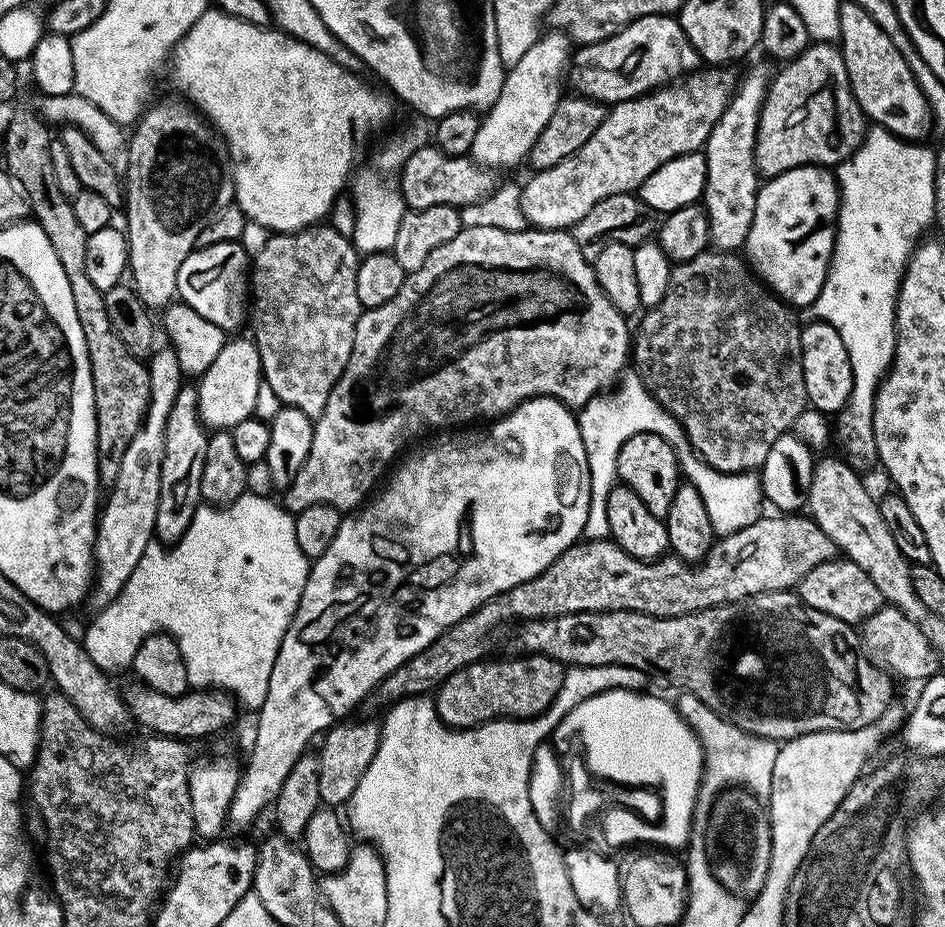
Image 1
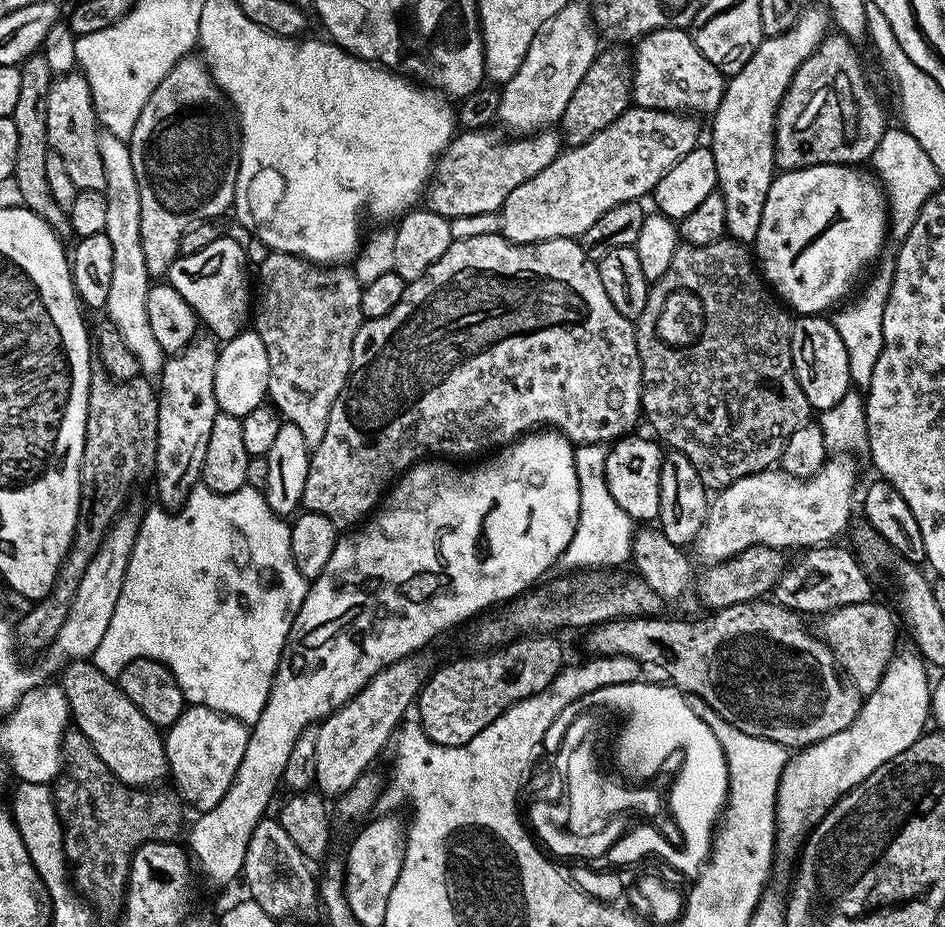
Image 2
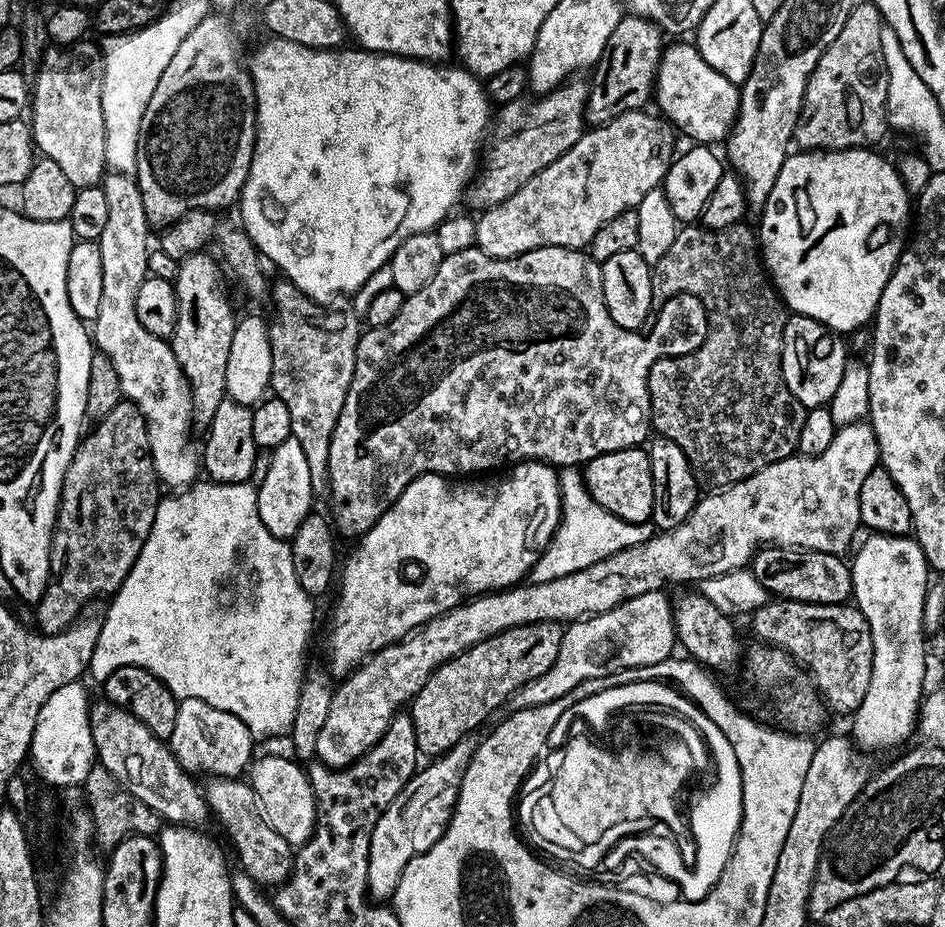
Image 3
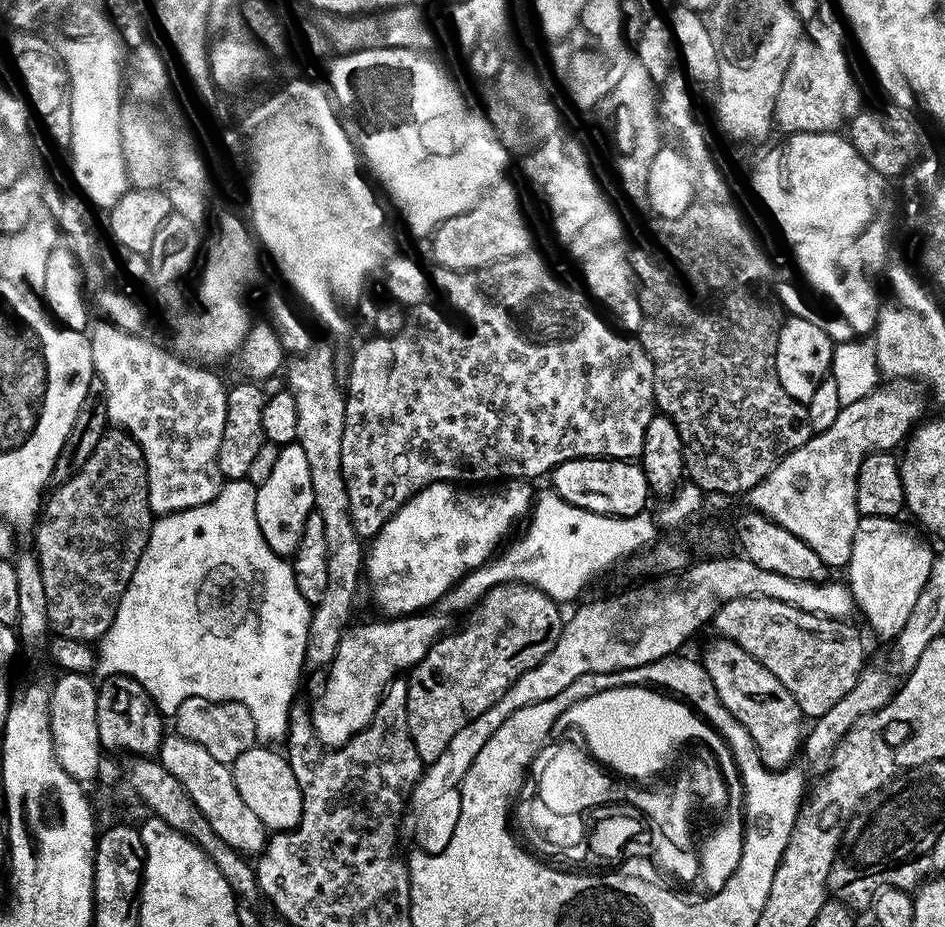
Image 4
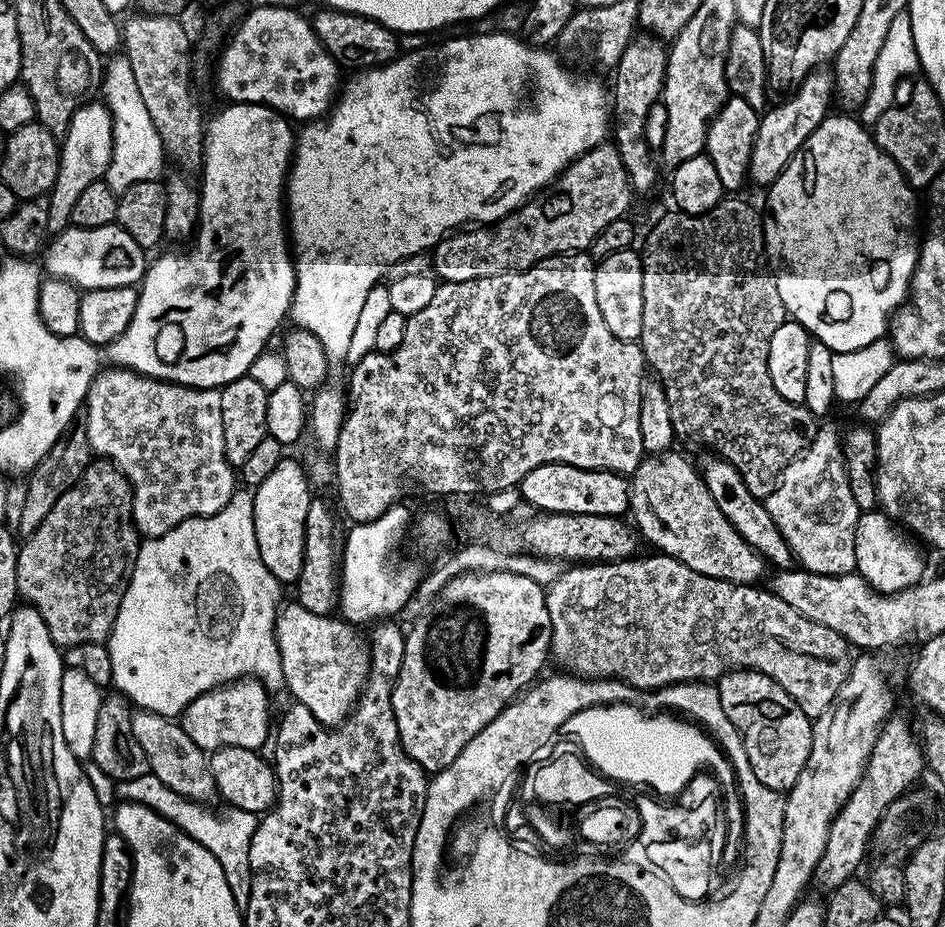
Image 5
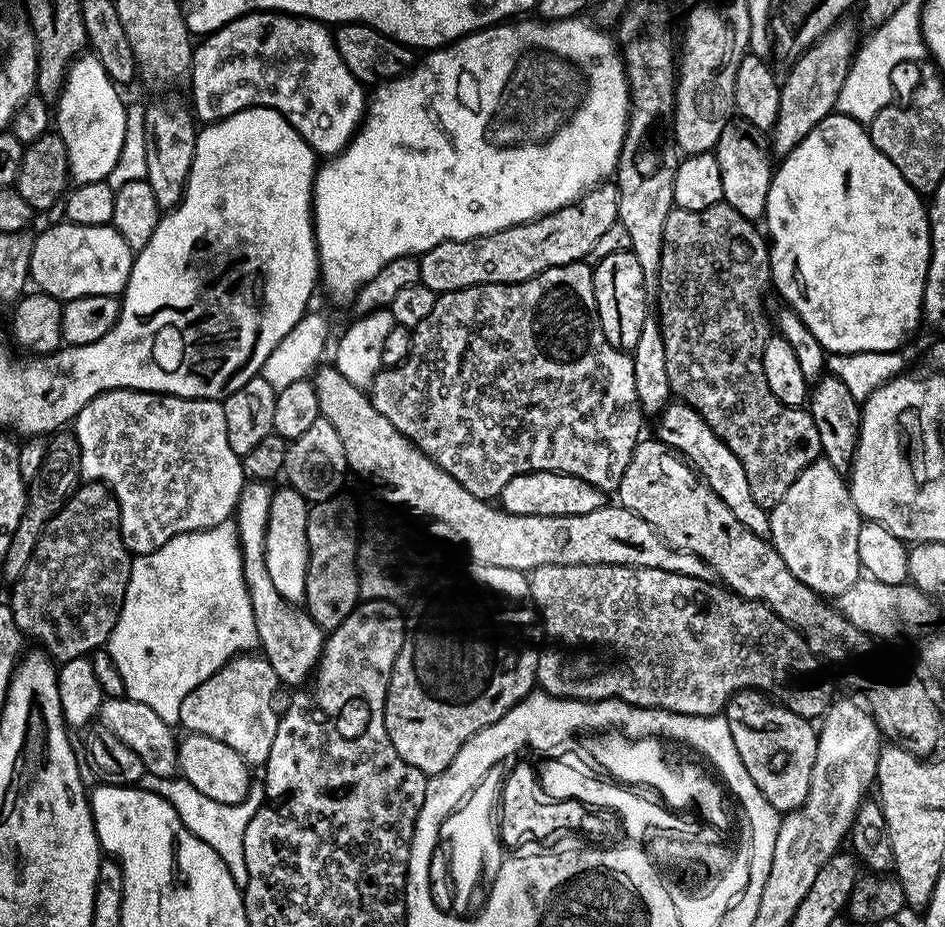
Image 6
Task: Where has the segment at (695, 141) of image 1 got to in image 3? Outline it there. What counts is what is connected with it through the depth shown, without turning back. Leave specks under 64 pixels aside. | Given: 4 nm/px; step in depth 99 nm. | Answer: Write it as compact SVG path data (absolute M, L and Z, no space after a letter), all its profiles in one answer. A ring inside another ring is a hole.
M648 110L627 112L605 124L589 127L583 136L562 154L546 170L534 174L526 186L514 190L506 202L481 211L475 221L475 247L494 258L510 258L542 246L562 246L583 249L591 245L594 234L610 222L610 218L629 210L635 210L650 194L650 190L661 187L664 175L674 159L672 152L674 129L659 115L651 116Z

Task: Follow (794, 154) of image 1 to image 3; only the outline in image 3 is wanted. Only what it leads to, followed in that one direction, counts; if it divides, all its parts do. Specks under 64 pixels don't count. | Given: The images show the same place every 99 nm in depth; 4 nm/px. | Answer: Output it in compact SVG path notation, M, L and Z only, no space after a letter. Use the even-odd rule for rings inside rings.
M858 2L852 7L846 26L838 30L838 38L818 58L818 66L806 82L806 94L802 102L800 117L796 123L794 144L800 150L823 150L841 152L847 148L872 148L890 132L887 118L887 84L886 62L882 54L882 34L886 31L880 12L871 2Z

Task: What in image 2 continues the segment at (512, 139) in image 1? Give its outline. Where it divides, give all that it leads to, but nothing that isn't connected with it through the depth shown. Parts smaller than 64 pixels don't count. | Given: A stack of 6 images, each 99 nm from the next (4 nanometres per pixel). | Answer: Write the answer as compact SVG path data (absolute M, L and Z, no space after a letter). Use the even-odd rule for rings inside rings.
M571 2L559 10L530 43L518 72L500 88L499 123L502 122L506 127L513 128L513 133L516 134L531 134L549 126L559 125L562 110L566 110L574 89L577 88L578 82L582 82L582 74L586 74L586 70L590 70L590 66L596 61L598 51L596 40L598 41L598 33L592 23L587 3Z

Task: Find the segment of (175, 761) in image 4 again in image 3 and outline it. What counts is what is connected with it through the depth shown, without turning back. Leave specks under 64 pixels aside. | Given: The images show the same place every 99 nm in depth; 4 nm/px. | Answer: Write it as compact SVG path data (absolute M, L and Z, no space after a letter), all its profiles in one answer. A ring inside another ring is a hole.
M212 778L207 782L202 795L208 801L211 815L220 819L228 836L232 839L232 848L240 859L239 867L254 882L261 886L279 886L292 874L292 862L294 859L293 845L286 842L274 829L268 825L268 821L258 811L256 791L251 783L240 778Z

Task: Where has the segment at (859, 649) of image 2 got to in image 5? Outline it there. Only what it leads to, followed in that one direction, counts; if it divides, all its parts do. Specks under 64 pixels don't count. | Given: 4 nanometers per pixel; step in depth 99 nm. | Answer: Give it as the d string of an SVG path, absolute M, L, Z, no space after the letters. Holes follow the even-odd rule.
M651 554L645 560L641 558L629 558L615 562L588 562L583 566L572 566L569 572L564 572L555 577L547 585L544 597L546 598L546 610L550 610L550 626L552 627L552 647L550 656L553 661L561 664L565 673L573 676L583 676L590 680L622 680L624 683L641 690L655 690L664 688L667 684L690 684L693 682L716 682L728 669L743 670L754 668L757 672L766 674L798 702L798 706L810 718L820 716L834 702L838 690L846 682L848 672L852 668L854 659L850 651L850 645L834 630L822 626L818 622L810 622L798 610L786 606L782 598L778 598L767 587L753 586L750 584L731 584L718 578L710 578L706 574L698 574L698 570L690 570L682 562L663 554Z

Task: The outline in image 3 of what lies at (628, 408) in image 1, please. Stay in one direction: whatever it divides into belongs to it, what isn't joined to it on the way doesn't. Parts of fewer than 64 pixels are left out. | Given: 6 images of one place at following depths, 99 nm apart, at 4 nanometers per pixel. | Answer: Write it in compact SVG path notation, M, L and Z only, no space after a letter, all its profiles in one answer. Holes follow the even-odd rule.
M568 466L559 473L560 482L560 524L555 536L551 537L548 549L537 555L535 564L530 569L531 583L550 582L554 578L562 578L566 574L574 574L574 570L586 570L586 566L594 566L602 558L614 554L618 550L626 550L626 546L634 546L648 540L654 535L648 526L637 526L619 520L610 514L588 492L584 485L584 473L579 467Z

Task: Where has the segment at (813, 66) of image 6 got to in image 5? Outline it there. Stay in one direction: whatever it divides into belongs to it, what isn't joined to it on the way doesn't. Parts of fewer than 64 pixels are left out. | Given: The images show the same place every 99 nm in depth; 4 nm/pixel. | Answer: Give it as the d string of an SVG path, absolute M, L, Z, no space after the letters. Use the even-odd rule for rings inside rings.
M817 70L809 76L784 100L760 117L758 134L754 138L754 146L748 163L747 179L756 184L771 186L782 174L782 170L794 158L794 154L804 145L806 138L814 134L814 130L829 115L828 103L834 100L834 76L831 71Z

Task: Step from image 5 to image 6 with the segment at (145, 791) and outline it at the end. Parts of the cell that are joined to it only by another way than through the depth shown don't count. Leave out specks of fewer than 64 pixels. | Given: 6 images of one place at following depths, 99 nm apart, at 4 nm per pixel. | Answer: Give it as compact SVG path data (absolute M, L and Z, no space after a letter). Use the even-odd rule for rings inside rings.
M147 772L140 779L138 786L148 792L158 794L159 797L166 798L178 812L183 825L194 833L196 837L202 838L222 858L226 868L230 870L235 884L241 889L248 884L249 871L246 869L245 860L246 827L250 824L250 819L252 819L257 810L263 807L263 781L254 780L248 788L247 797L243 802L236 804L220 803L212 798L207 798L206 794L201 794L198 790L194 790L194 786L191 786L188 780L181 776L168 777Z

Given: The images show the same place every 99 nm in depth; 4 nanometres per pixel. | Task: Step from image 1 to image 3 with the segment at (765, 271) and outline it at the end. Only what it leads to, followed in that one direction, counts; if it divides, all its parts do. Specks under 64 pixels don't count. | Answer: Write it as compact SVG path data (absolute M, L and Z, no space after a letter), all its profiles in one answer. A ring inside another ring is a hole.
M847 148L841 152L826 152L823 150L796 150L785 160L778 178L774 182L774 190L770 190L770 198L765 202L760 216L758 227L758 248L762 253L762 263L780 297L785 305L795 315L809 316L822 322L827 328L837 334L852 334L863 329L876 315L876 307L882 298L882 290L890 278L890 274L900 261L900 254L906 247L904 227L910 224L910 193L904 185L897 165L883 160L872 148Z

